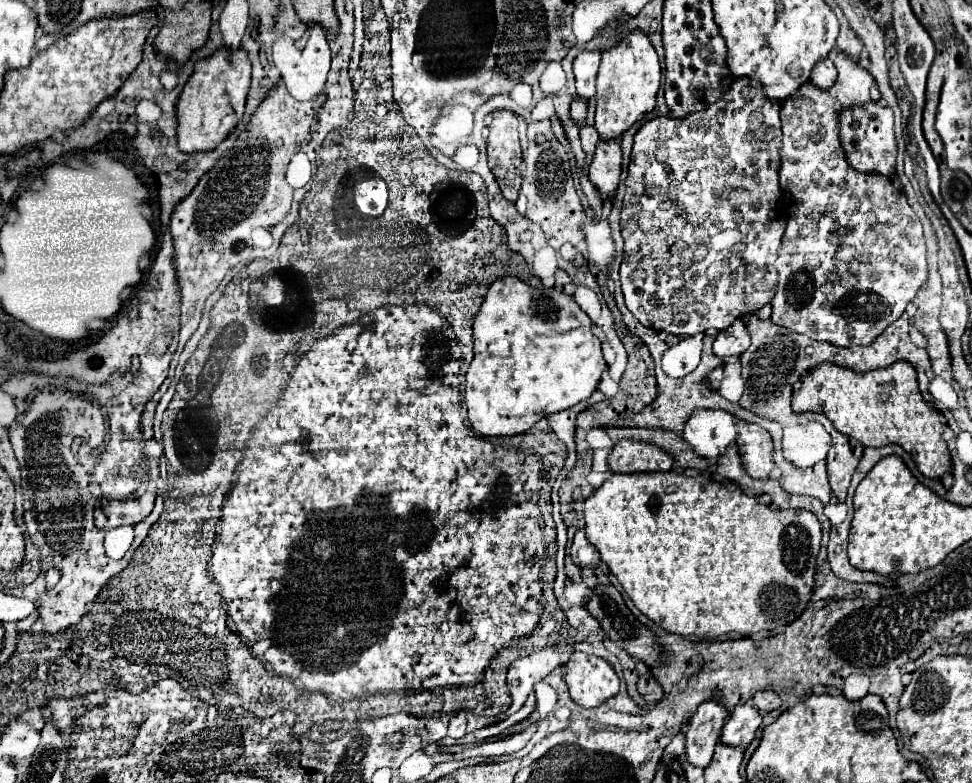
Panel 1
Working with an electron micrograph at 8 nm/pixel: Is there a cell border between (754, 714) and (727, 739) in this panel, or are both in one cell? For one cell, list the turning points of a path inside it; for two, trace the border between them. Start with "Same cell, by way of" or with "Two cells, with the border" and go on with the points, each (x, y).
Same cell, by way of (731, 728)

